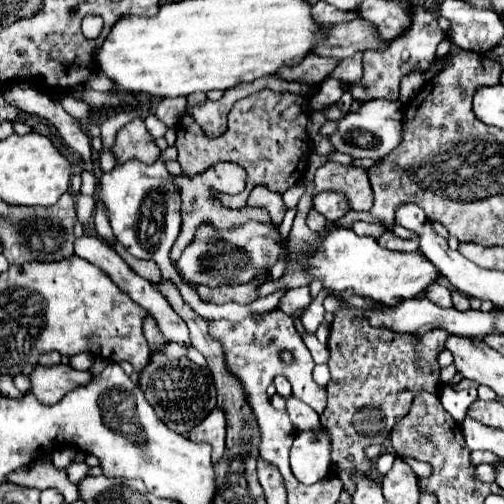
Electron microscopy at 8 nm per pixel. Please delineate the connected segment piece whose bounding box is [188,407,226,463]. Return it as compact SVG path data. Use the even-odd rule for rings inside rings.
M216 407L200 425L196 425L188 437L192 441L206 441L212 445L212 461L216 463L224 455L224 439L226 439L226 421L224 411Z

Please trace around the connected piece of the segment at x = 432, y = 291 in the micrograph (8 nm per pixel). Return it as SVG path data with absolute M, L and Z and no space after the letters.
M436 283L436 285L432 285L426 293L424 293L432 303L436 303L438 307L452 307L452 299L450 299L450 291L444 287L444 285L440 285L440 283Z

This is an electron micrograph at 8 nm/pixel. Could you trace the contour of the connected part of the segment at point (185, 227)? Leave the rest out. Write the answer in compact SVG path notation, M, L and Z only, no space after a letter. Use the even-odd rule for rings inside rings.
M196 175L196 177L176 177L176 187L182 195L182 231L170 251L170 261L172 265L178 261L178 257L182 255L182 251L186 249L186 245L192 243L194 239L194 233L198 229L200 223L210 223L214 225L216 229L232 229L232 227L238 227L238 225L244 225L248 221L260 221L260 223L272 223L268 211L264 207L250 207L250 205L244 205L240 209L228 209L224 207L214 195L212 195L212 185L206 181L206 175Z

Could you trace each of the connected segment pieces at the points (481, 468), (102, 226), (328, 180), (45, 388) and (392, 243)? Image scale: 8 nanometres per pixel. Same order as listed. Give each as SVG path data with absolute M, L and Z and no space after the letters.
M478 465L476 467L476 477L484 483L490 483L496 479L496 467L494 465Z
M96 203L96 215L94 215L94 227L96 227L96 233L106 239L108 243L112 243L116 237L112 235L112 229L108 227L108 221L104 219L104 211L100 211L100 203Z
M332 161L322 165L314 177L314 194L328 189L348 195L354 211L370 211L374 203L368 169L356 165L340 165Z
M52 365L52 367L36 367L30 373L32 393L38 401L46 405L56 405L66 393L80 385L88 385L92 381L90 371L76 371L70 365Z
M384 231L380 237L376 237L376 243L380 247L392 249L392 251L416 251L418 243L416 241L408 241L408 239L400 239L396 237L392 231Z

